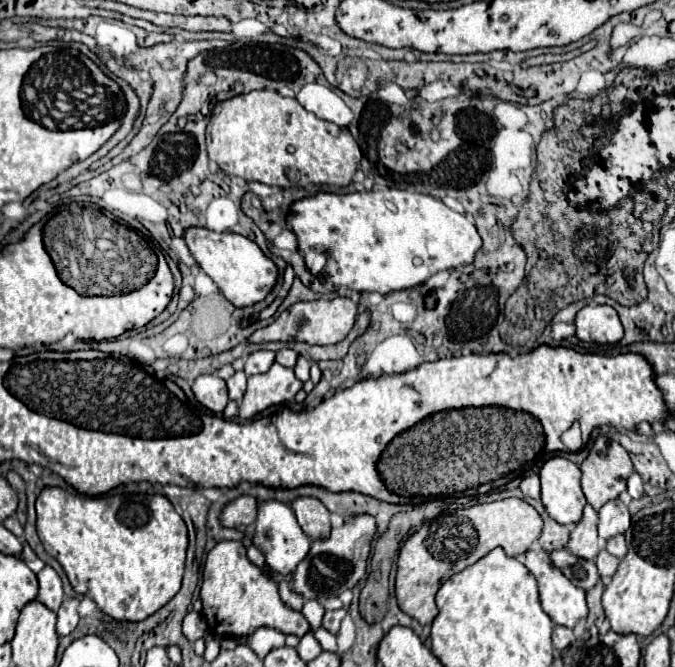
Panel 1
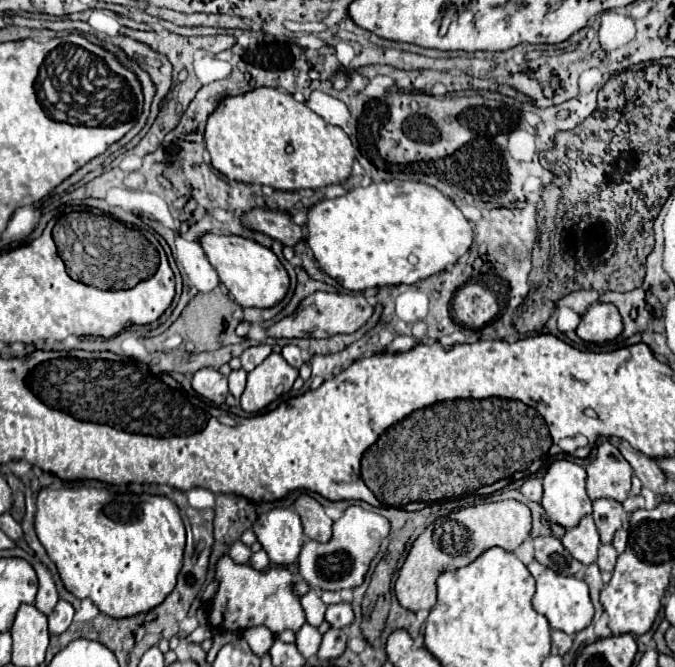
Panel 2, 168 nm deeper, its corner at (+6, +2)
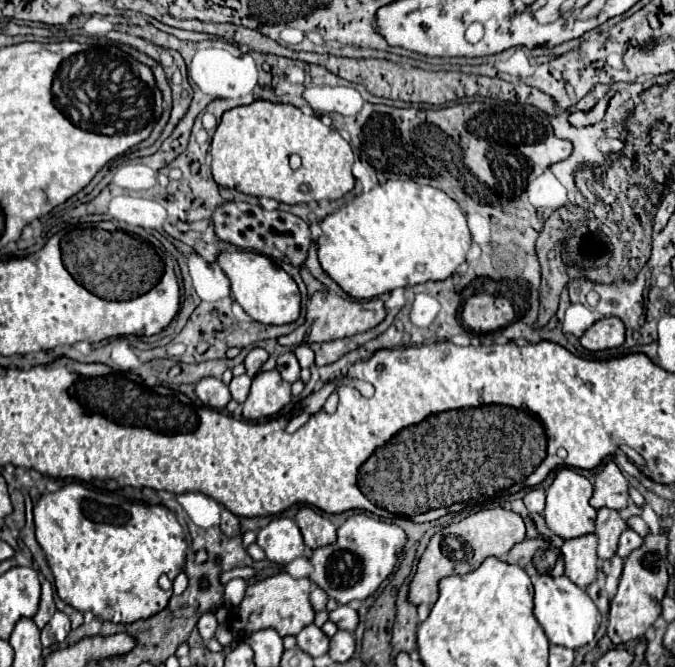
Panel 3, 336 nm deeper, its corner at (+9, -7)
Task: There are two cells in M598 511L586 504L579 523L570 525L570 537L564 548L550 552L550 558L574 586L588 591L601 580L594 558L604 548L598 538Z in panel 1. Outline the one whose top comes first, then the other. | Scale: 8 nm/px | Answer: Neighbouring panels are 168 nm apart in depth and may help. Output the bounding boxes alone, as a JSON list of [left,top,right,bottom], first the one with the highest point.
[[566,504,604,560],[550,547,601,591]]

